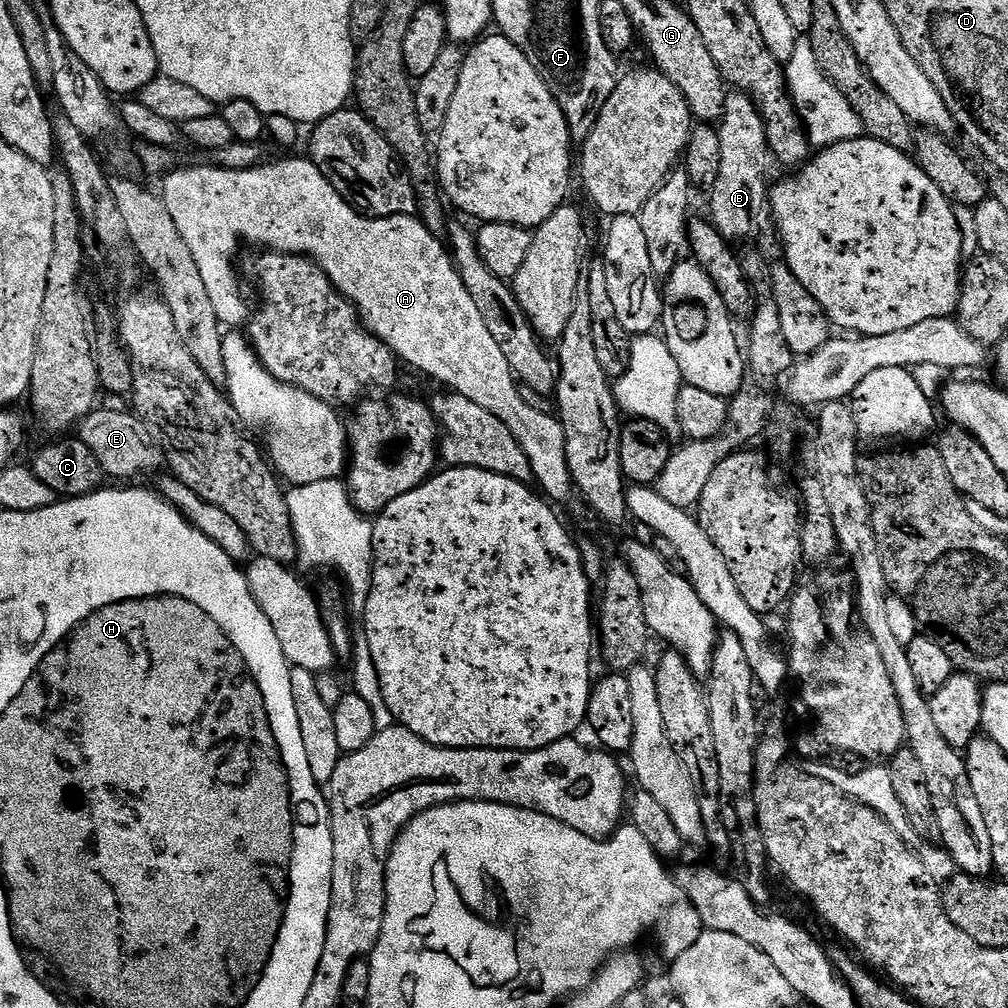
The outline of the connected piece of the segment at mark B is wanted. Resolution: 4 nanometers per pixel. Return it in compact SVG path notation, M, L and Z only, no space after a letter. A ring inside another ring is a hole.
M732 90L725 98L724 113L718 121L722 142L722 162L718 165L718 182L710 190L712 216L710 223L724 235L725 240L748 240L760 232L760 219L766 216L766 205L770 200L768 180L768 139L762 114L751 96Z

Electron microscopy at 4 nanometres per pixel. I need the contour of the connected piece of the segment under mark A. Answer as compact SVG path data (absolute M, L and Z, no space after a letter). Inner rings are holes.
M311 159L276 160L273 164L268 163L261 162L255 168L247 168L246 170L226 170L215 166L207 166L208 168L177 166L162 180L162 184L164 184L162 195L166 202L166 210L170 210L170 218L174 218L174 226L178 226L178 234L182 234L182 242L186 242L190 254L194 254L194 262L198 262L198 274L202 274L202 282L210 293L210 303L214 305L214 314L218 314L221 325L236 330L247 325L250 319L248 300L244 297L244 288L240 285L239 274L236 273L236 251L239 250L240 243L243 240L248 244L264 244L260 246L274 252L291 252L294 256L307 256L328 275L332 285L356 307L356 312L360 315L360 321L364 323L364 327L375 334L386 346L390 346L390 350L396 355L397 361L404 363L405 360L410 367L421 368L430 379L445 384L448 387L445 389L454 390L457 396L470 398L470 402L478 402L478 406L490 410L490 414L494 414L494 418L506 422L506 430L510 430L510 434L514 434L514 438L518 438L518 444L522 446L522 450L526 450L526 456L530 458L535 483L540 483L541 489L539 488L539 491L549 501L557 502L556 500L564 500L568 495L573 495L574 483L570 466L566 460L566 434L559 415L536 410L534 406L530 406L522 398L520 384L512 374L510 362L506 362L506 357L502 354L502 349L494 342L490 330L486 330L486 322L482 322L482 314L478 314L478 306L474 306L474 298L470 298L466 286L462 286L462 278L458 274L456 263L453 262L452 253L446 247L445 241L441 237L435 236L415 215L405 214L403 216L377 216L373 218L356 211L351 204L344 201L342 194L338 194L338 190L334 190L334 186L326 178L326 174L322 174L322 170L318 170L318 166L313 164Z

